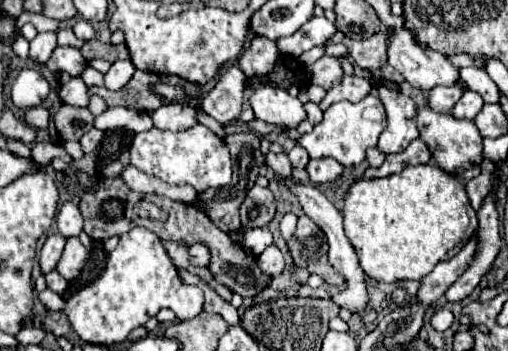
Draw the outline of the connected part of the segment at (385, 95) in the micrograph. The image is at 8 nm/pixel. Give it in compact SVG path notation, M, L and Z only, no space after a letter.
M386 85L378 87L378 97L384 103L388 115L388 127L380 135L378 149L384 155L402 153L410 141L420 137L416 127L416 103L398 89L388 89Z

